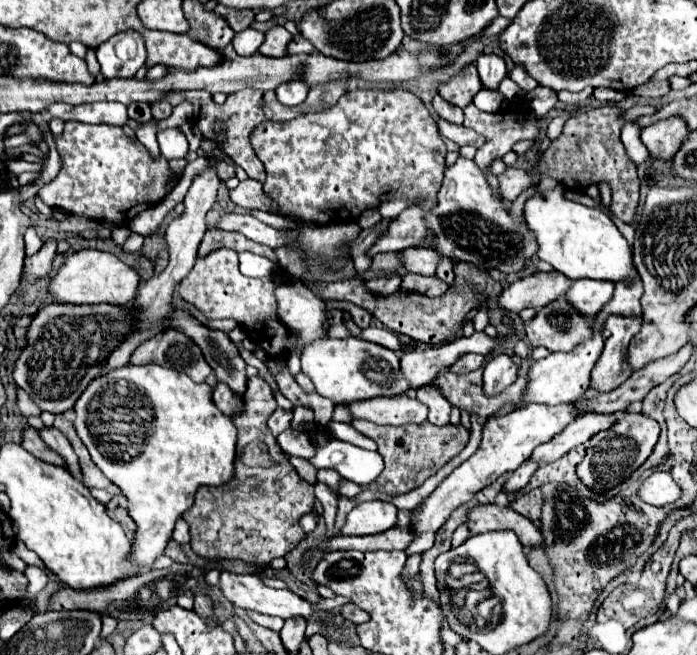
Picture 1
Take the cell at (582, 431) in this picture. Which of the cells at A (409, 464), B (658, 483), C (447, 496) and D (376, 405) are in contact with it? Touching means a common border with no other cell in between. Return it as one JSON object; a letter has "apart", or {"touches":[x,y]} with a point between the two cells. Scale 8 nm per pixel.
{"A":"apart","B":"apart","C":{"touches":[555,435]},"D":"apart"}

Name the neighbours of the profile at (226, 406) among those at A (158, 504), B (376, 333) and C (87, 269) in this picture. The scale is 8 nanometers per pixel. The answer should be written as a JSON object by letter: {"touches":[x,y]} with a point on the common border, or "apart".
{"A":{"touches":[218,407]},"B":"apart","C":"apart"}

